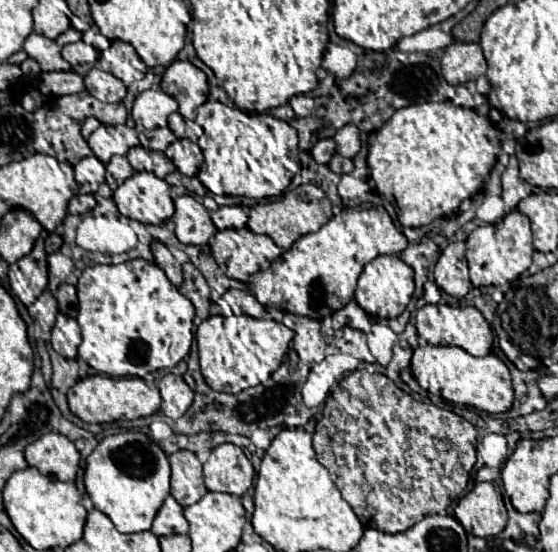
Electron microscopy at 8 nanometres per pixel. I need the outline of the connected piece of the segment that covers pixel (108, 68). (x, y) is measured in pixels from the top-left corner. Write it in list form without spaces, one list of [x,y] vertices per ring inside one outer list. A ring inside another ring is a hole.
[[[114,40],[112,46],[100,54],[98,66],[104,72],[110,72],[116,78],[120,78],[124,84],[132,84],[134,80],[140,80],[148,70],[148,66],[140,60],[136,50],[120,40]]]

